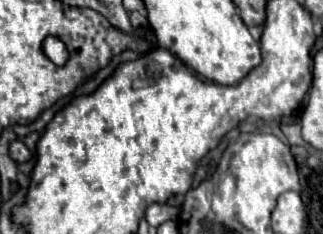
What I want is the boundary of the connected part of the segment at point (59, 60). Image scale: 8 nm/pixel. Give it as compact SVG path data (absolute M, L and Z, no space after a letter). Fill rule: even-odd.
M47 36L43 40L43 52L57 66L65 66L65 62L69 60L69 50L67 50L65 42L57 36Z

